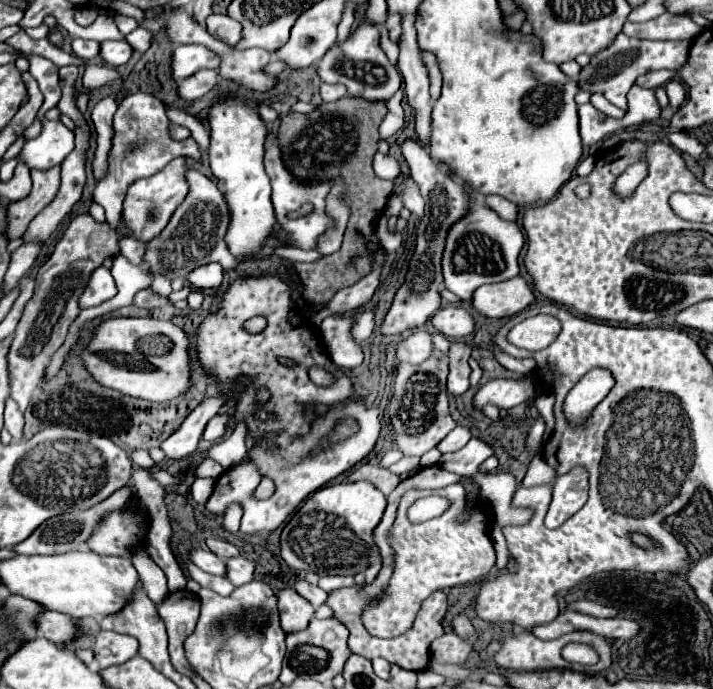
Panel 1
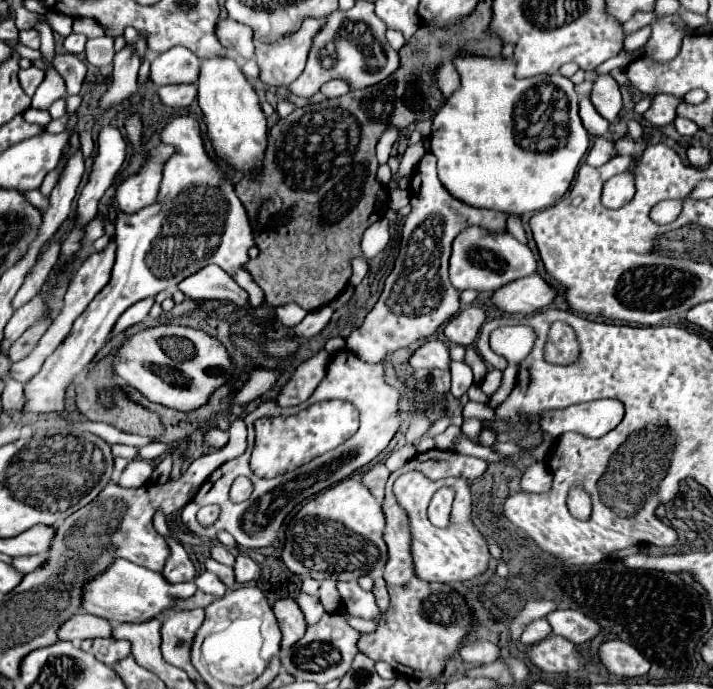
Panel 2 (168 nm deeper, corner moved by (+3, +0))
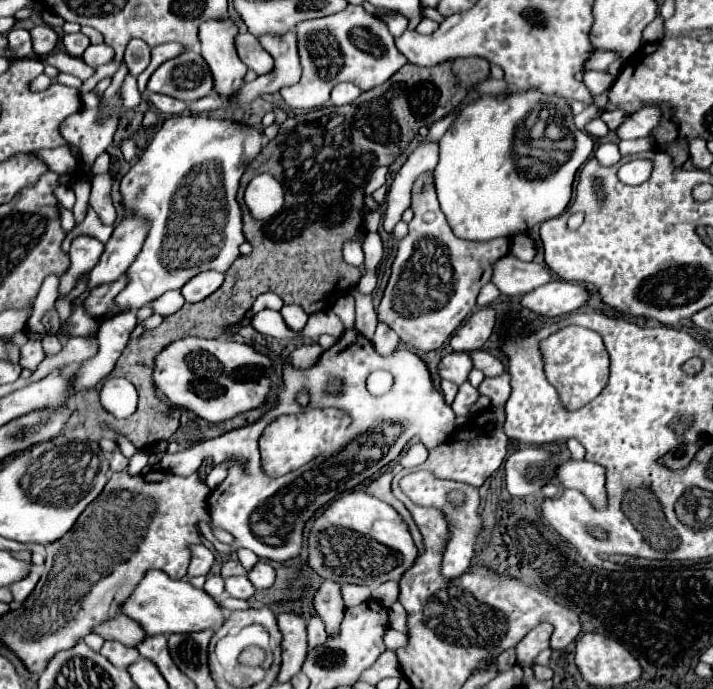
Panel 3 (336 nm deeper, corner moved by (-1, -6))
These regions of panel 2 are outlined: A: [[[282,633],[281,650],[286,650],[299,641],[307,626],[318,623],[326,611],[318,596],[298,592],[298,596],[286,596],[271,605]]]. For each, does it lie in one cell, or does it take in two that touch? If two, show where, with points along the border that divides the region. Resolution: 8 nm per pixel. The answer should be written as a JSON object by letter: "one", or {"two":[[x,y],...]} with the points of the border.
{"A":{"two":[[295,597],[303,618],[308,625]]}}

